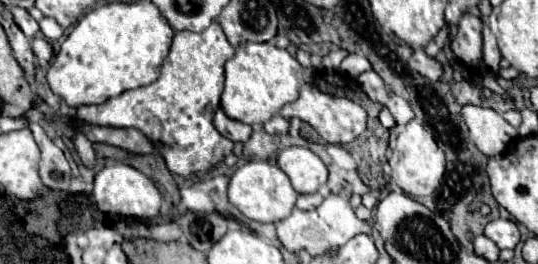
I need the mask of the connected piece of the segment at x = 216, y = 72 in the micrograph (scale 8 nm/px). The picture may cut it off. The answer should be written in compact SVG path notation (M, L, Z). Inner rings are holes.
M217 22L203 32L177 32L161 74L153 84L127 90L97 106L79 106L77 118L99 126L139 128L165 158L171 174L185 178L195 172L207 172L233 150L233 142L213 126L213 114L223 94L223 64L233 52Z

